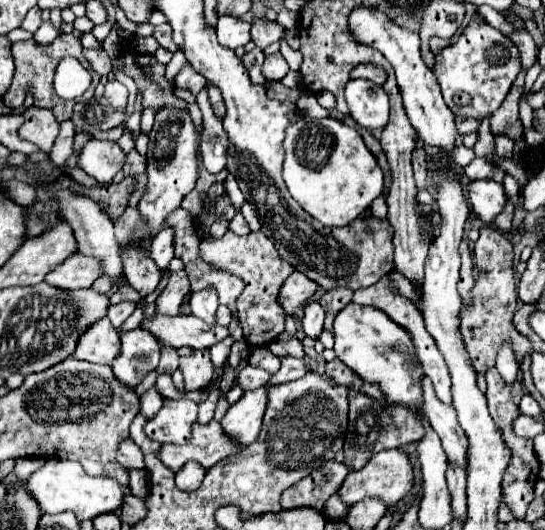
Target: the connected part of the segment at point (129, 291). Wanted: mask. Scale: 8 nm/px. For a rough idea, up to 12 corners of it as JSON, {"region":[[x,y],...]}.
{"region":[[130,285],[122,287],[110,297],[111,305],[121,301],[137,303],[140,294]]}

